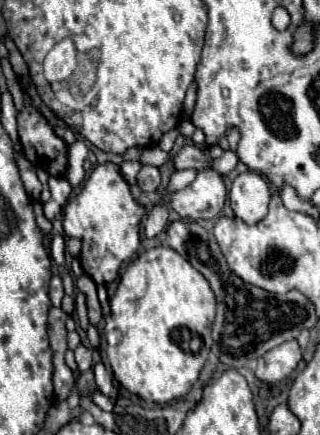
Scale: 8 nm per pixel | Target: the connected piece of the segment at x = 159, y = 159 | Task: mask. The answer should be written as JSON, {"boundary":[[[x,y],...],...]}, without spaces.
{"boundary":[[[159,146],[153,148],[145,148],[141,154],[141,164],[151,164],[151,166],[163,166],[165,162],[169,162],[169,154],[163,152]]]}

